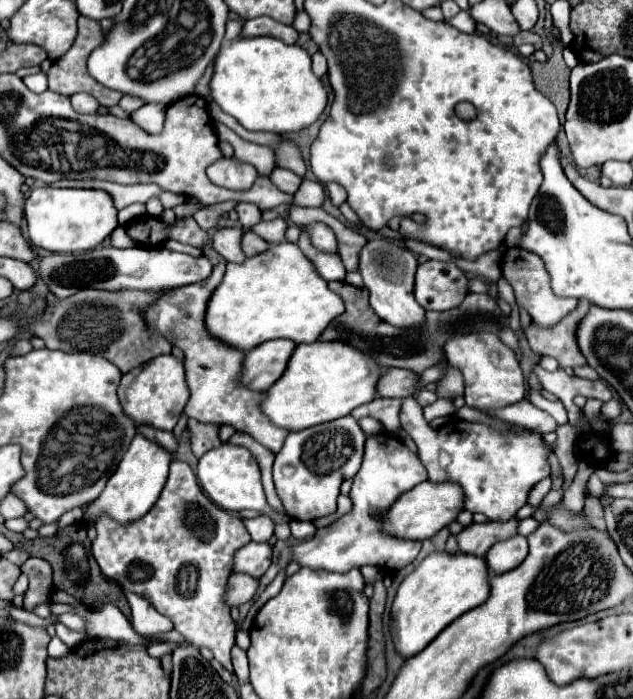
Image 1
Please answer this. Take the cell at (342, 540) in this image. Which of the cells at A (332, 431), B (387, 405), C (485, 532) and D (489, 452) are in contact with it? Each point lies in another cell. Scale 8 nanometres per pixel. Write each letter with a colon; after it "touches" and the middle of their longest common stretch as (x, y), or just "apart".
A: touches (362, 457)
B: touches (391, 432)
C: apart
D: touches (423, 466)

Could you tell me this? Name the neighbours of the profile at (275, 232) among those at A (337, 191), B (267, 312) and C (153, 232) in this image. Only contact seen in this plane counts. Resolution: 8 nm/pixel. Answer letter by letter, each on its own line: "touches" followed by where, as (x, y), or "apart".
A: apart
B: touches (277, 242)
C: apart

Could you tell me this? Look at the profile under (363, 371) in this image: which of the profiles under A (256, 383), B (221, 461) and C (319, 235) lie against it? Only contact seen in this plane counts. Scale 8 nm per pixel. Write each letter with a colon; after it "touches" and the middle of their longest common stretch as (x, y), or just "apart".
A: touches (284, 370)
B: apart
C: apart

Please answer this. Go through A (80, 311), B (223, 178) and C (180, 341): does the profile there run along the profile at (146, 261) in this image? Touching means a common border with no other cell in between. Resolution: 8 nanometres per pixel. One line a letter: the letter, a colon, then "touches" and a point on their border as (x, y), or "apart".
A: touches (101, 289)
B: apart
C: touches (187, 284)

